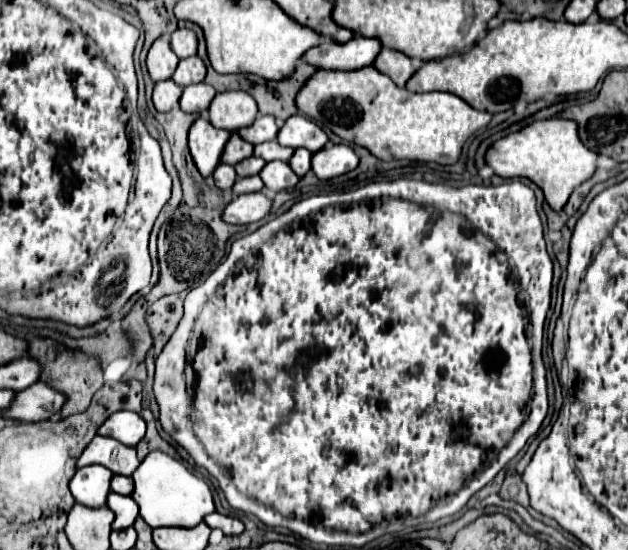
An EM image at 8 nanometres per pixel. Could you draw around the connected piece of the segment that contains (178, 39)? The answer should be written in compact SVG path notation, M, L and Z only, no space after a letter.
M176 29L172 33L172 47L180 59L192 57L198 51L198 37L192 29Z

